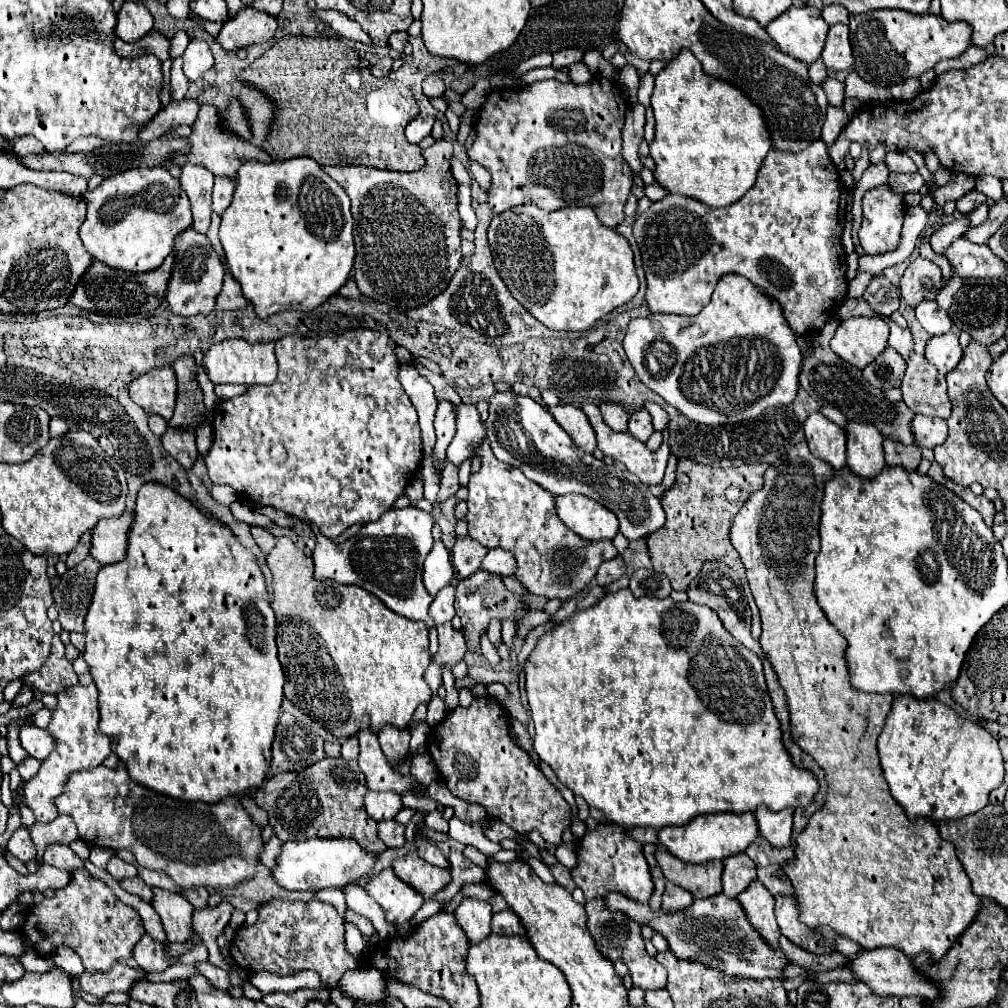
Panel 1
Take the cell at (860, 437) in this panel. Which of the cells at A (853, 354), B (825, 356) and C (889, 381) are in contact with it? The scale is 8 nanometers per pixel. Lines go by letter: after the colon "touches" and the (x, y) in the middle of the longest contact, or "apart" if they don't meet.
A: apart
B: touches (868, 424)
C: apart

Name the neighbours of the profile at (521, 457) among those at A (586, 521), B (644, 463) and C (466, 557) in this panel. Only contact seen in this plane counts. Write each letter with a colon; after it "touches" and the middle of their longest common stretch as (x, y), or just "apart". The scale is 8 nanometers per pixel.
A: touches (596, 502)
B: touches (632, 474)
C: apart

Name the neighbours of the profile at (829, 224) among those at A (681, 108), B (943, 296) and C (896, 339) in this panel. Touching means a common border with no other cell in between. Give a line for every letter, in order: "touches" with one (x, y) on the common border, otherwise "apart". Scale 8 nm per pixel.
A: touches (730, 203)
B: apart
C: apart

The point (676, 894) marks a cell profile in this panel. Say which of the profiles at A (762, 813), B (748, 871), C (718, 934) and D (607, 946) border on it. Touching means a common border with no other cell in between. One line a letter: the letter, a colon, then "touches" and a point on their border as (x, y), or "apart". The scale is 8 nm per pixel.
A: apart
B: apart
C: touches (678, 910)
D: apart

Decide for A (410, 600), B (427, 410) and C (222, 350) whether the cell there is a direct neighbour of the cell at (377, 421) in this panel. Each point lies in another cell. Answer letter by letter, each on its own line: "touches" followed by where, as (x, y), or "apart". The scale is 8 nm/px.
A: touches (318, 529)
B: touches (413, 407)
C: touches (277, 367)

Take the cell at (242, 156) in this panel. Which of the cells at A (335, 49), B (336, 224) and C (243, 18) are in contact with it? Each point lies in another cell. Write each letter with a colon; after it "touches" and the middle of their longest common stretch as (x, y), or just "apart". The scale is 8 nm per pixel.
A: touches (267, 153)
B: touches (252, 160)
C: apart

